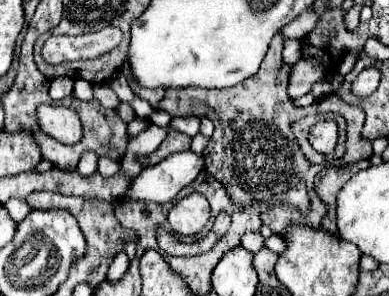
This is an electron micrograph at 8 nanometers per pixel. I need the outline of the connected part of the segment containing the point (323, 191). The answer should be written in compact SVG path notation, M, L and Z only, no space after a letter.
M346 165L346 167L324 167L314 181L314 189L318 197L328 205L328 213L322 219L322 227L330 233L336 233L336 197L342 185L356 173L358 165Z

